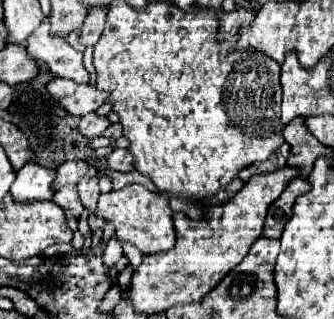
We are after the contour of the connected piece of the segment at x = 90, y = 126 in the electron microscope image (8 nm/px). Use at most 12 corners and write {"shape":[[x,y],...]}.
{"shape":[[95,113],[81,117],[79,133],[99,137],[109,127],[107,117]]}

